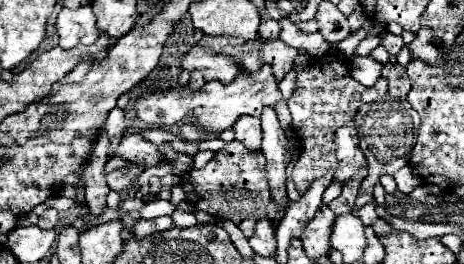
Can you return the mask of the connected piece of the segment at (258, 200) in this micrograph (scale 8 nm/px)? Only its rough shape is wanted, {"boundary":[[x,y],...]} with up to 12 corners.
{"boundary":[[236,139],[182,179],[194,209],[248,239],[272,201],[262,151]]}

